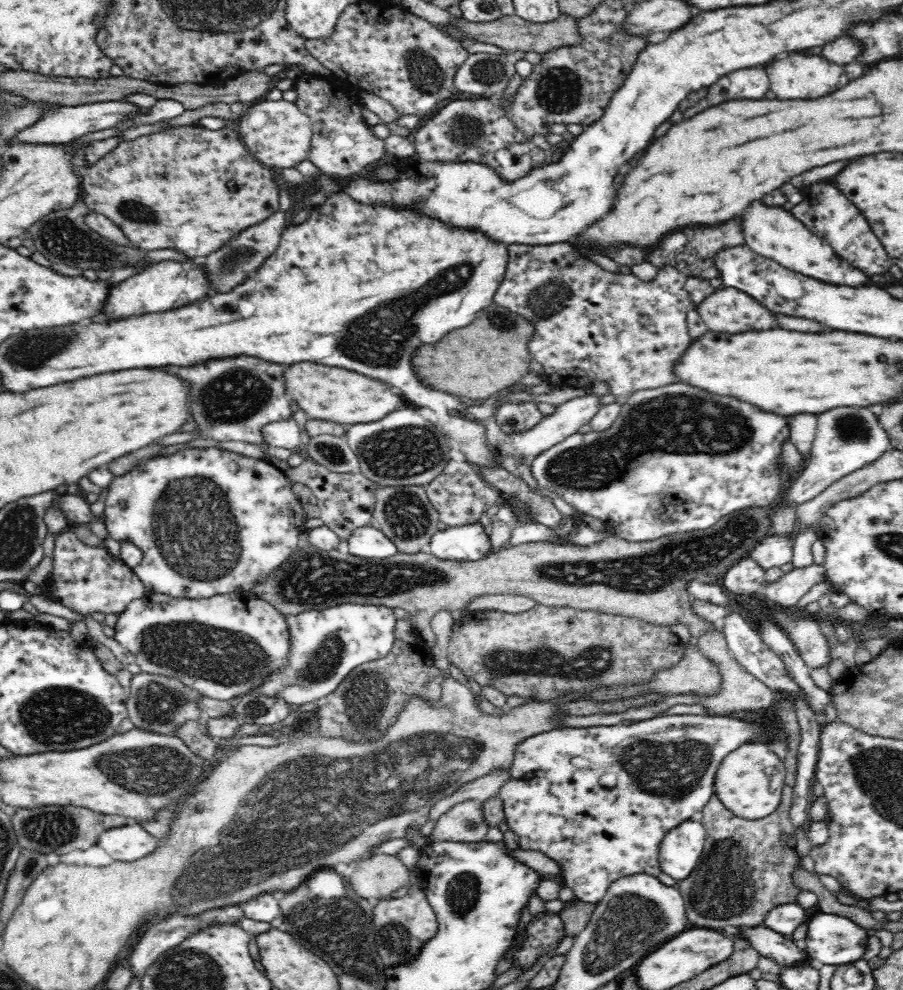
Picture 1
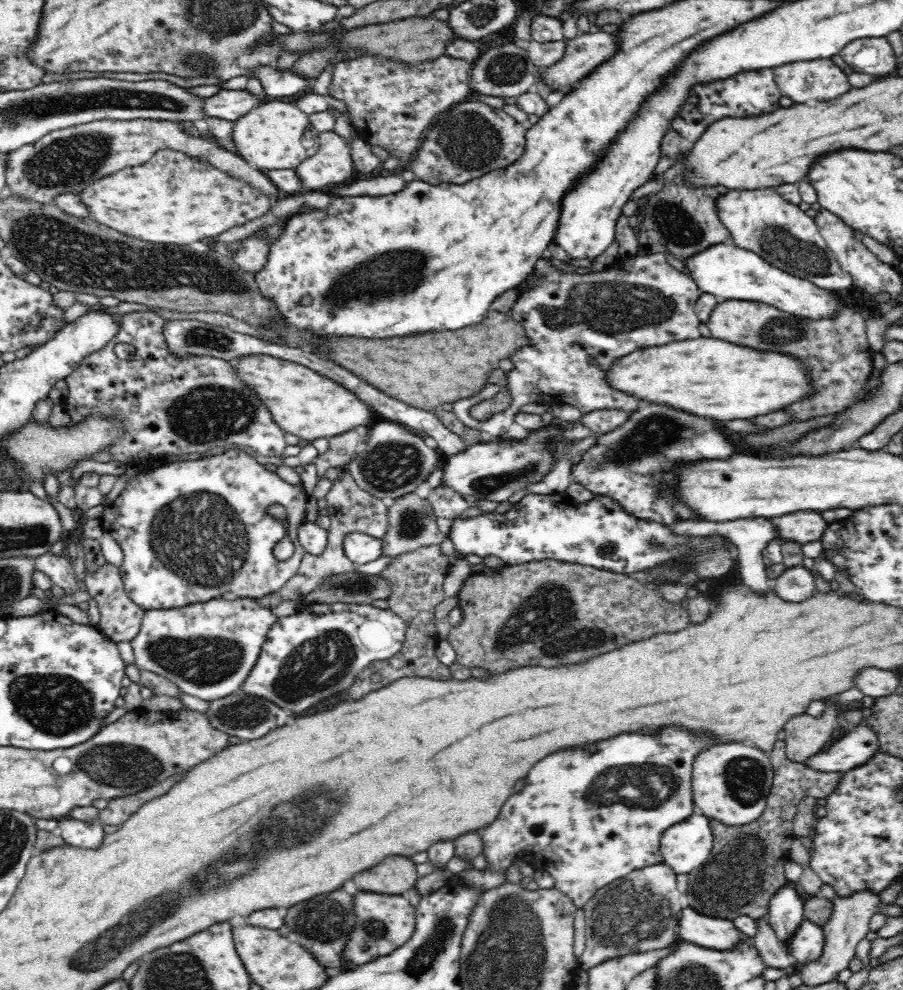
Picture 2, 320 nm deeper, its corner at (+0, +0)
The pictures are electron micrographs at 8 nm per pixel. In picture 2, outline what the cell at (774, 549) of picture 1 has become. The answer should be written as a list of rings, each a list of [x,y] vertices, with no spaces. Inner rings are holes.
[[[799,510],[795,513],[774,517],[772,522],[784,540],[793,540],[804,545],[815,540],[822,540],[828,522],[822,516],[822,511]]]

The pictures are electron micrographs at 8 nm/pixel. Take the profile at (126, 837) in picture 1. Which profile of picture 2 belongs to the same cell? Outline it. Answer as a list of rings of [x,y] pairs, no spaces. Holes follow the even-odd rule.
[[[67,815],[58,818],[61,837],[67,844],[80,848],[96,848],[104,840],[104,830],[96,824],[86,823]]]

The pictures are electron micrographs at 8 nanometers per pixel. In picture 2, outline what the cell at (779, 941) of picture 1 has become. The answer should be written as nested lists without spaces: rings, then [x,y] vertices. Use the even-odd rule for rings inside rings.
[[[684,908],[678,920],[679,940],[706,948],[726,950],[740,942],[741,932],[731,920],[702,916],[692,908]]]

